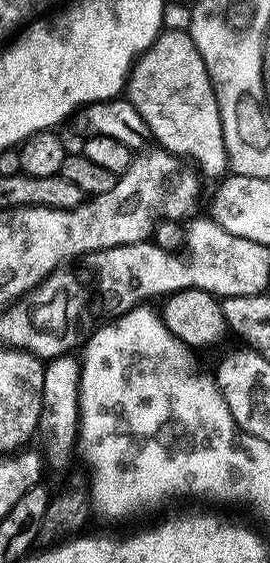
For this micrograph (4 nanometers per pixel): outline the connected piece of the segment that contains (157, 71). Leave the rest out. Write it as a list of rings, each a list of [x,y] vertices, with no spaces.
[[[167,29],[159,33],[130,72],[128,101],[140,112],[144,124],[148,124],[153,141],[167,154],[179,159],[191,158],[215,180],[227,173],[226,145],[214,86],[189,33]]]

